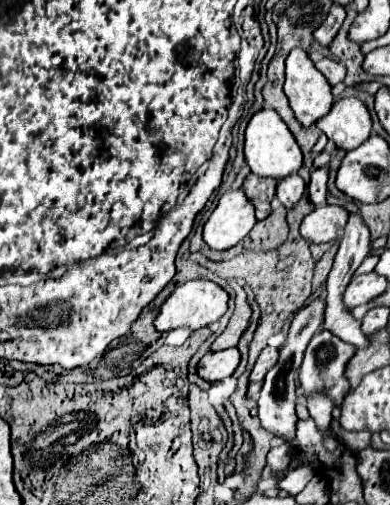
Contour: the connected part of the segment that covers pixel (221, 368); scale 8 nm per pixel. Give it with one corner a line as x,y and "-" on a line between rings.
236,347
218,351
218,353
210,351
198,363
198,375
210,383
222,381
226,377
232,377
238,365
240,365
240,351

